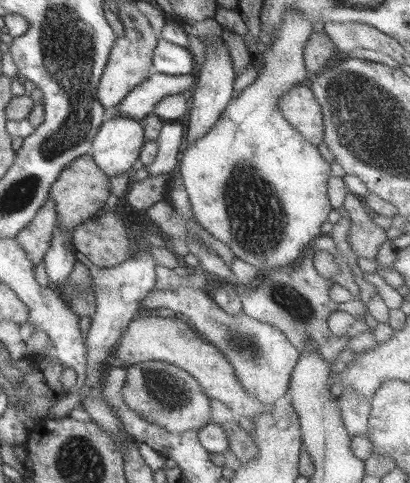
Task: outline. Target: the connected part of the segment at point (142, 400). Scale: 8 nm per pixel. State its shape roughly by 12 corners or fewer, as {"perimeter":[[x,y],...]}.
{"perimeter":[[126,366],[121,395],[146,422],[182,434],[211,422],[210,397],[183,368]]}

